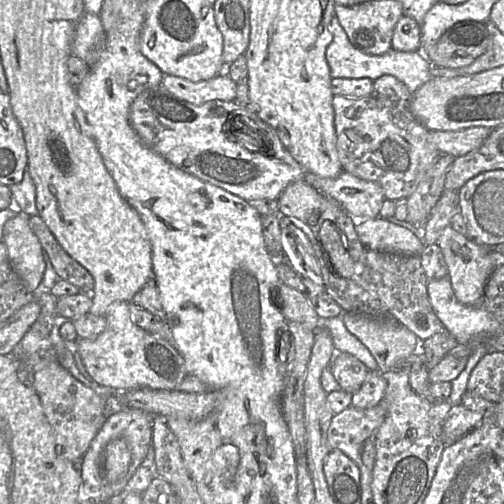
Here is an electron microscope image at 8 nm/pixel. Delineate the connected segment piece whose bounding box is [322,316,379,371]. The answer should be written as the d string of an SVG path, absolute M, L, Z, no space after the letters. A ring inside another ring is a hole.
M339 317L322 320L322 326L329 332L335 352L347 352L357 357L370 371L379 370L375 358L367 347L345 327Z

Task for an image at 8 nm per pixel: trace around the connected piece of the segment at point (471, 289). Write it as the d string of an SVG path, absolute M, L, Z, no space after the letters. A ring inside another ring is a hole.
M451 225L442 231L437 244L443 253L457 300L469 306L482 304L486 283L494 271L494 263L488 250L493 250L492 247L477 244L471 238L458 233Z

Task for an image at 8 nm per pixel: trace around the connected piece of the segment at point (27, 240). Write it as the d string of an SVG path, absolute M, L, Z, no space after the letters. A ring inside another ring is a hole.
M19 212L8 219L3 227L5 243L11 266L26 289L34 292L40 285L44 271L44 250L29 225L29 215Z

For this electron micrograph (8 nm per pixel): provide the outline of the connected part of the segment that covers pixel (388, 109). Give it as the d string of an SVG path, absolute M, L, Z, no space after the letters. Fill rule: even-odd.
M383 75L374 81L370 95L361 98L334 95L334 126L336 148L344 171L381 186L386 199L394 202L412 195L425 172L439 157L439 150L430 142L430 131L422 125L410 110L412 93L407 86L392 75Z

